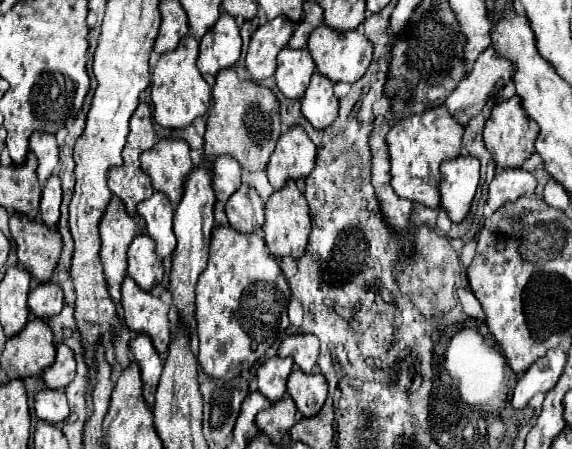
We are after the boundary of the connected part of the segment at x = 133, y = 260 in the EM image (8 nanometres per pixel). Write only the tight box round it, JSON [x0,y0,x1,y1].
[127,235,163,291]

